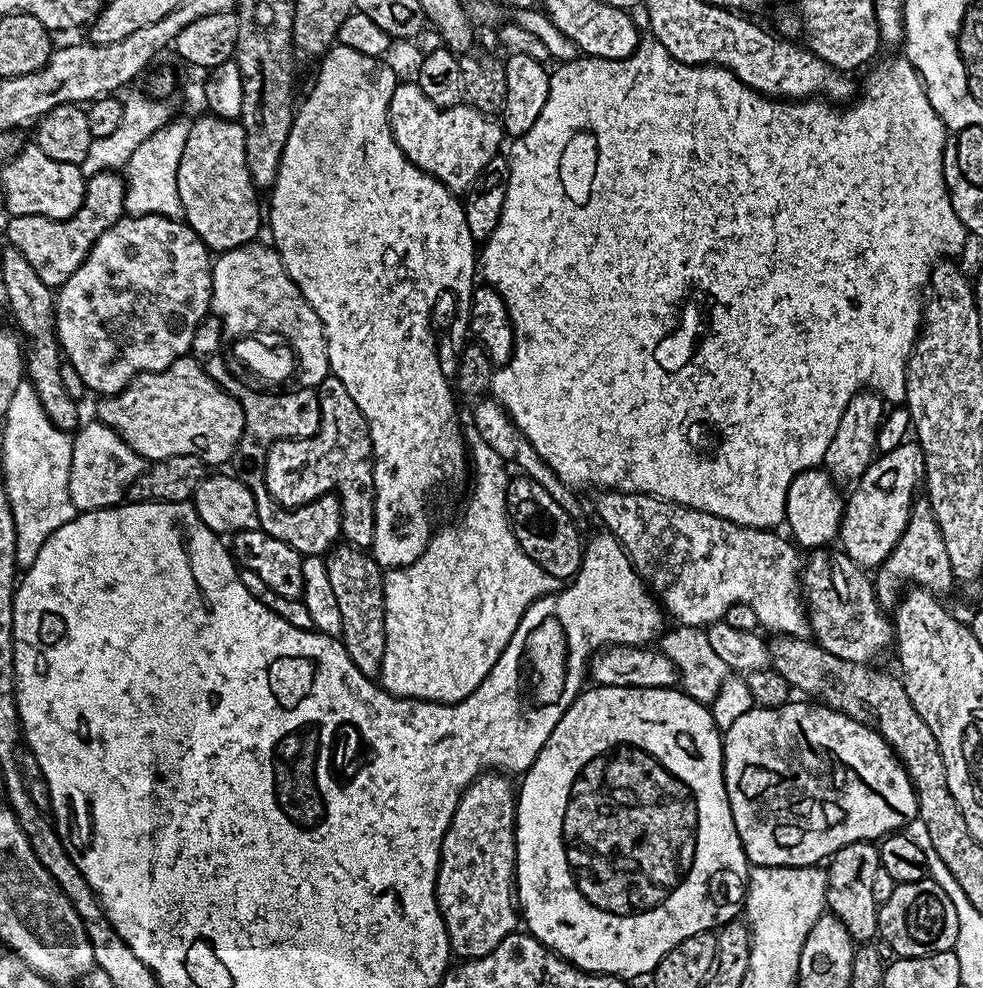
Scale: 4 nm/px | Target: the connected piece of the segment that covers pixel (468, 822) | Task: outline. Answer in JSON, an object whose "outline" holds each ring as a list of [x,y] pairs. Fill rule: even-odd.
{"outline":[[[488,770],[476,777],[468,789],[460,795],[458,806],[454,810],[454,818],[450,822],[450,826],[446,830],[446,834],[442,838],[442,846],[440,847],[440,865],[438,866],[438,874],[436,875],[436,901],[440,907],[440,913],[444,919],[446,926],[446,934],[448,935],[448,947],[453,953],[456,952],[464,962],[471,962],[482,958],[486,954],[490,954],[498,946],[498,942],[502,942],[502,938],[506,938],[518,928],[518,908],[514,903],[514,877],[516,874],[516,802],[517,793],[514,791],[512,784],[507,775],[497,774],[495,771]]]}

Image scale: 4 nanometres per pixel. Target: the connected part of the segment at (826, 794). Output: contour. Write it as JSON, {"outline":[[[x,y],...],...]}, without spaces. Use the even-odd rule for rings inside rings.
{"outline":[[[804,698],[796,699],[777,708],[754,706],[746,714],[742,714],[742,718],[737,718],[734,721],[734,726],[727,728],[722,736],[724,741],[724,785],[734,818],[734,826],[738,830],[738,838],[748,856],[749,865],[757,868],[766,866],[810,868],[827,861],[838,849],[847,844],[853,844],[859,840],[876,842],[889,834],[899,833],[901,830],[907,829],[911,820],[917,819],[918,816],[916,791],[910,782],[908,771],[901,764],[892,747],[878,735],[875,728],[858,722],[846,714],[835,712],[826,704],[809,702]]]}

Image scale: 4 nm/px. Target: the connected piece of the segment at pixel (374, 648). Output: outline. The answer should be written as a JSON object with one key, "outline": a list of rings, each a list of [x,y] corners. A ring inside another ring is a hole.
{"outline":[[[340,542],[326,556],[326,574],[330,574],[330,587],[342,614],[342,630],[339,639],[344,642],[350,662],[362,670],[362,674],[379,677],[382,654],[386,654],[386,626],[384,625],[384,572],[376,559],[365,549]]]}

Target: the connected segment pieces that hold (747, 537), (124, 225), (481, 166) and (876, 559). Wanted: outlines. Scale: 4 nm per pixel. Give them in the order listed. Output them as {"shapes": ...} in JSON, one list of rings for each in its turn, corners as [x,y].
{"shapes":[[[[604,490],[599,495],[596,512],[604,523],[603,527],[624,547],[632,559],[632,567],[639,572],[645,584],[655,589],[663,611],[671,619],[673,616],[674,621],[703,629],[709,624],[723,621],[726,612],[735,604],[745,604],[754,610],[754,614],[758,614],[761,629],[769,628],[772,634],[789,637],[804,638],[809,635],[806,604],[798,595],[802,560],[796,557],[798,548],[791,539],[783,540],[776,530],[743,528],[741,524],[723,520],[714,514],[686,508],[672,500],[659,500],[656,496],[641,492]]],[[[146,213],[143,216],[125,214],[118,222],[114,222],[114,226],[110,226],[110,230],[102,234],[102,238],[98,238],[98,242],[94,242],[82,266],[78,266],[78,270],[74,270],[74,274],[66,278],[66,282],[54,296],[54,335],[60,341],[67,363],[72,364],[74,370],[78,370],[78,378],[82,378],[89,393],[100,392],[101,397],[112,396],[115,392],[122,391],[141,372],[161,372],[178,358],[191,353],[194,330],[198,330],[198,326],[204,321],[204,317],[209,315],[212,306],[212,262],[210,249],[202,242],[202,238],[198,238],[198,234],[194,234],[194,230],[187,222],[183,219],[172,220],[158,213]]],[[[397,83],[388,117],[394,142],[398,142],[406,158],[457,194],[467,193],[474,178],[486,170],[486,162],[497,156],[500,143],[506,140],[503,123],[497,117],[482,114],[463,102],[453,108],[434,106],[416,83]]],[[[905,442],[889,452],[877,455],[872,465],[865,470],[863,476],[855,481],[852,497],[847,497],[844,506],[844,517],[840,519],[839,547],[859,568],[865,570],[879,569],[885,558],[892,553],[894,546],[902,538],[902,534],[908,525],[908,519],[912,516],[914,497],[917,495],[916,484],[921,483],[924,474],[924,451],[919,443]]]]}

